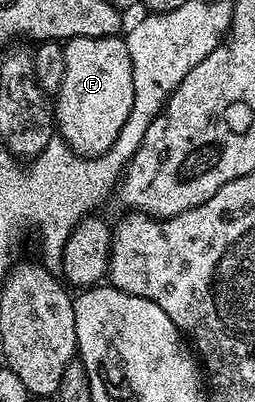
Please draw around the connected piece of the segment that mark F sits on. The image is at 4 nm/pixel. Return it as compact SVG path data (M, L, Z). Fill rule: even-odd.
M122 36L113 37L72 37L63 45L65 73L61 87L53 97L53 121L58 136L76 155L93 158L107 153L109 147L121 133L129 111L133 109L133 67L129 59L126 40Z

